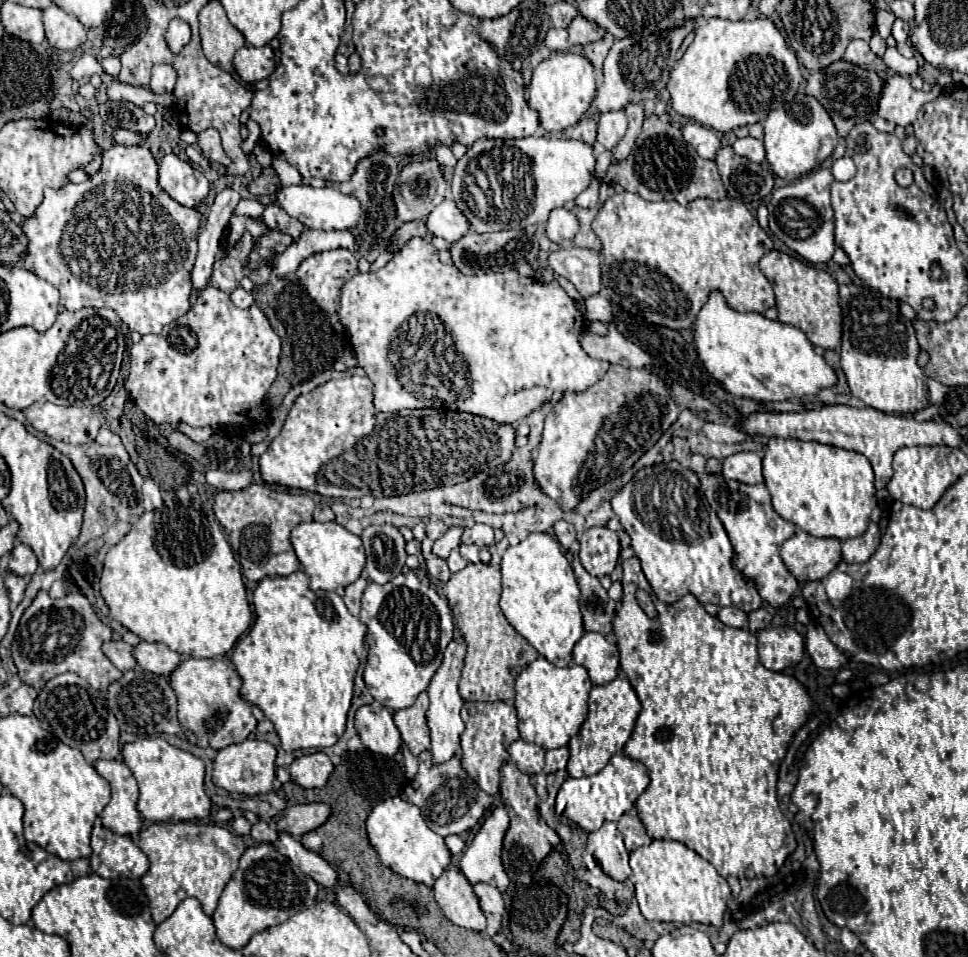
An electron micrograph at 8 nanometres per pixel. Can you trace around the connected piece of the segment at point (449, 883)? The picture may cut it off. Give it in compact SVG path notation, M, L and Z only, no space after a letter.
M455 865L447 867L435 881L433 893L445 917L455 925L479 933L485 931L485 915L479 907L479 899L475 899L471 883L467 883L467 877Z

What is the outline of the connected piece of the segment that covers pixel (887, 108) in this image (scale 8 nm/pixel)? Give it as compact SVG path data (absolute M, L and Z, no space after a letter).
M901 75L887 77L877 113L891 125L901 125L901 127L913 125L921 105L935 99L941 91L943 89L935 85L931 93L923 93L911 87L909 77L901 77Z

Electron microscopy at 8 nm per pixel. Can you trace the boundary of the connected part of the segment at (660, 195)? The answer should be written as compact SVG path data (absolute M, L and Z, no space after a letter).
M657 115L645 119L643 131L629 157L623 163L611 163L601 183L619 183L625 191L637 193L647 201L671 201L673 197L677 203L687 205L697 197L725 199L725 187L715 161L699 157L697 151L683 139L681 129L661 121Z

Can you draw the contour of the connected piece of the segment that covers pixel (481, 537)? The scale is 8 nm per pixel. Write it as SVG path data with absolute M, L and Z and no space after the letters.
M475 523L473 527L465 527L463 529L463 537L461 543L475 543L475 545L493 545L493 527L483 525L483 523Z

